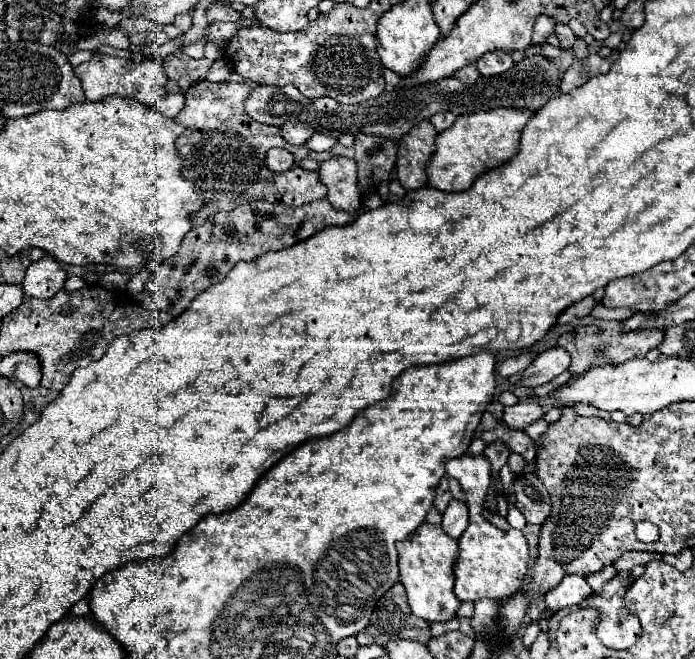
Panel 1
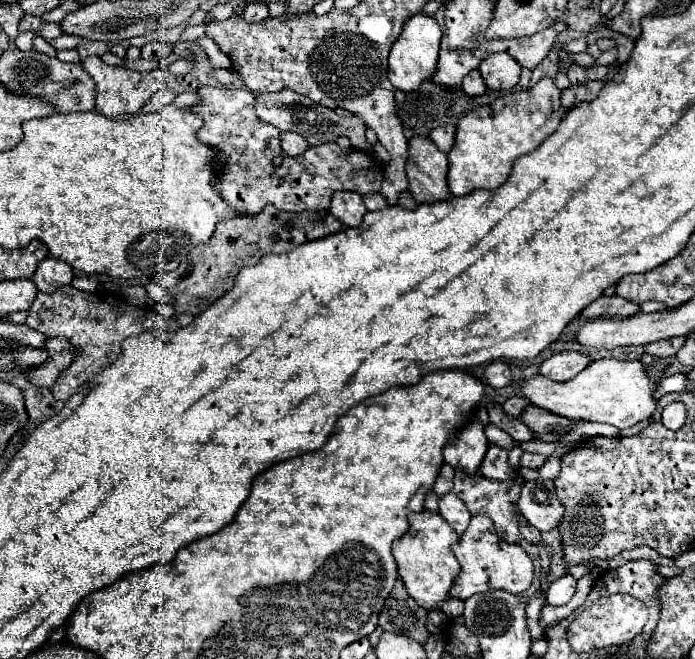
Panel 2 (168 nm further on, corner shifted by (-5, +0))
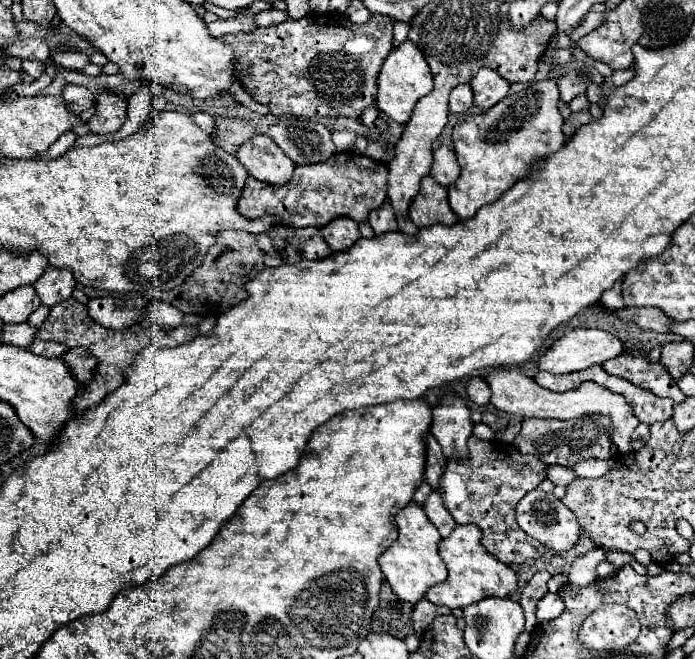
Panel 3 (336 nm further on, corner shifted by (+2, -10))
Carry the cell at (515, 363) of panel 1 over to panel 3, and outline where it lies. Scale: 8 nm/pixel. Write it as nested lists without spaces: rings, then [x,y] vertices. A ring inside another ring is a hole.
[[[472,377],[466,389],[470,401],[478,403],[478,405],[488,405],[490,403],[490,387],[486,385],[486,381],[482,377]]]

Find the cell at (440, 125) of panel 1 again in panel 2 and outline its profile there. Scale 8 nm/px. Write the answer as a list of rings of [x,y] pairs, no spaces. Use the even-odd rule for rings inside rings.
[[[445,123],[441,127],[435,127],[429,137],[435,141],[435,145],[441,149],[441,151],[449,151],[453,141],[455,141],[455,125],[453,123]]]

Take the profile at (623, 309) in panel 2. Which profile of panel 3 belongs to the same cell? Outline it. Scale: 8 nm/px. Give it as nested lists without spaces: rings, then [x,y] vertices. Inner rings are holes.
[[[626,307],[618,311],[618,317],[624,321],[634,321],[642,329],[650,329],[656,333],[670,333],[672,319],[666,317],[658,307]]]

